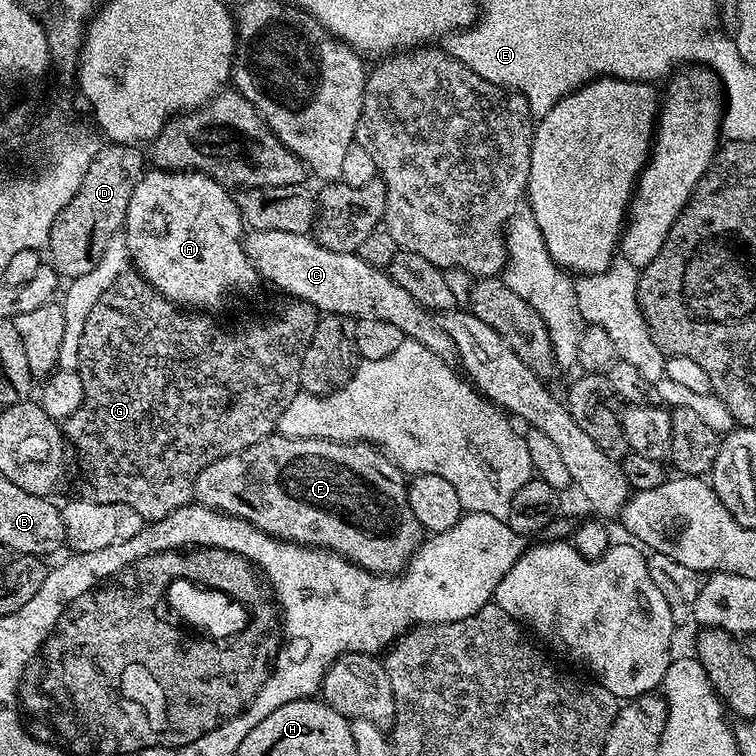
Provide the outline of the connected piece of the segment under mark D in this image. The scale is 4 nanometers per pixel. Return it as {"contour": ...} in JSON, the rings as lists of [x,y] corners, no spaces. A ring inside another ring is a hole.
{"contour":[[[111,142],[105,145],[90,162],[74,198],[67,202],[62,214],[54,218],[54,226],[50,226],[46,256],[52,259],[49,261],[54,271],[68,282],[94,270],[109,239],[123,227],[130,194],[134,194],[134,186],[138,186],[146,171],[146,156],[139,152],[139,147]]]}

